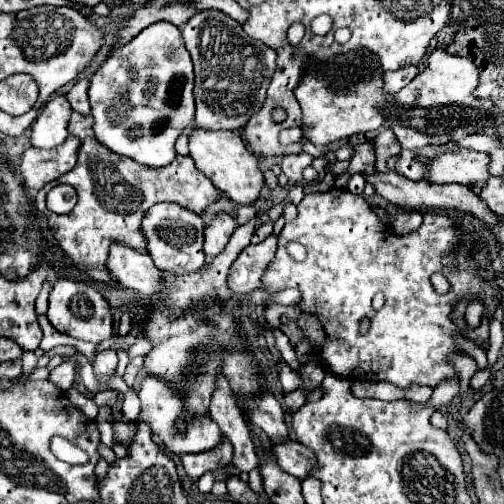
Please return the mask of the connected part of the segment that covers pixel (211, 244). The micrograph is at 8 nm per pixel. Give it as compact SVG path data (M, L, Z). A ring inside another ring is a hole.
M224 212L218 214L216 220L206 226L206 230L204 230L204 236L206 236L204 252L206 252L208 258L216 258L224 250L224 246L228 244L234 228L236 228L234 218L224 214Z

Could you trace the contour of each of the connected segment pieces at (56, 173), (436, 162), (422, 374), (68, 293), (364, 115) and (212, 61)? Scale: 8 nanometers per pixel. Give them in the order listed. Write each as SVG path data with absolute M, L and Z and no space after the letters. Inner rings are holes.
M70 134L66 142L58 148L42 150L30 146L28 150L24 150L20 164L16 166L16 172L22 178L24 186L38 192L46 182L60 178L76 164L78 150L80 138L76 138L74 134Z
M460 146L456 148L458 148L456 152L442 154L430 162L430 182L434 184L456 182L468 188L474 186L484 188L490 178L488 172L490 156L474 150L464 150Z
M328 190L328 192L308 192L302 202L298 204L298 216L296 220L288 222L280 236L278 236L278 250L270 266L266 268L264 274L264 288L266 294L274 294L284 288L298 288L302 292L302 300L296 306L282 308L280 304L266 304L266 324L280 328L296 346L300 338L308 338L312 344L312 350L316 356L324 362L324 366L342 378L348 380L386 380L396 386L410 386L410 384L426 384L426 386L436 386L440 380L458 376L452 366L448 366L444 360L450 352L458 352L458 346L454 344L454 334L464 334L452 320L450 312L454 302L462 300L464 296L468 298L482 298L486 304L486 316L496 314L494 306L494 296L496 290L476 272L476 264L472 264L464 252L462 252L462 236L456 230L456 224L442 214L436 212L424 212L424 222L422 226L408 234L408 236L396 236L390 228L380 224L376 214L372 214L370 204L362 196L354 196L348 190ZM286 242L300 242L308 256L302 262L296 262L284 248ZM446 252L454 252L456 260L460 264L460 272L448 272L440 256ZM432 274L444 274L444 278L450 284L450 290L446 294L438 294L436 288L432 286L430 278ZM376 292L382 292L386 296L386 302L382 310L374 312L372 310L372 298ZM286 314L290 318L288 326L280 324L280 316ZM368 316L370 318L370 328L366 334L358 332L360 320Z
M72 280L54 282L54 288L48 298L48 320L58 332L68 334L76 340L86 340L94 344L108 340L114 332L112 312L110 312L108 302L102 298L102 294L82 282L72 282Z
M438 48L428 54L426 66L408 86L404 86L398 94L386 96L382 94L382 70L376 58L372 58L372 54L366 54L366 50L358 50L354 54L338 56L330 64L312 62L300 86L294 90L294 94L302 106L302 120L306 126L308 140L316 146L328 146L330 142L336 142L340 138L348 138L360 132L372 132L384 124L386 128L394 130L402 148L422 148L426 144L460 142L466 136L484 132L486 128L494 126L496 120L500 120L500 118L494 118L494 116L500 116L498 112L494 112L496 110L494 102L478 98L474 94L478 84L480 84L480 68L472 60L462 56L452 56L446 50Z
M202 10L182 28L186 50L194 62L196 126L238 132L262 108L270 78L276 70L276 50L250 38L242 26L220 10Z

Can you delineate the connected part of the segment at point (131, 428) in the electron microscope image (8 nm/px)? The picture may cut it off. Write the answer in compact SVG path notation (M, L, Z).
M116 421L112 424L112 428L114 428L114 438L116 438L116 442L120 442L120 444L124 444L124 446L130 446L130 444L132 444L132 440L134 440L134 436L136 436L137 423Z

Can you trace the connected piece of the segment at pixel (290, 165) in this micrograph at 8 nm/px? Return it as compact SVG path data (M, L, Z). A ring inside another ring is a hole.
M300 152L296 156L284 156L282 158L282 172L286 174L288 182L292 184L297 184L302 180L302 172L304 168L310 166L314 162L314 158L307 154L306 152Z

